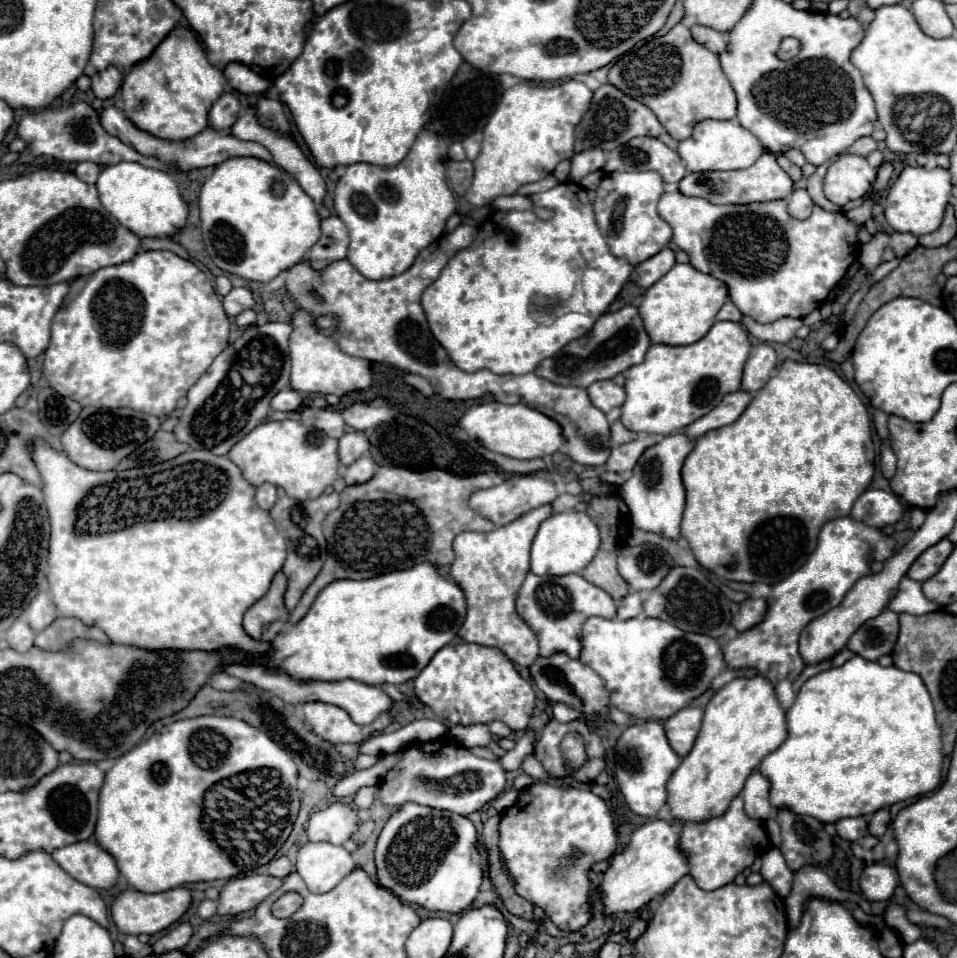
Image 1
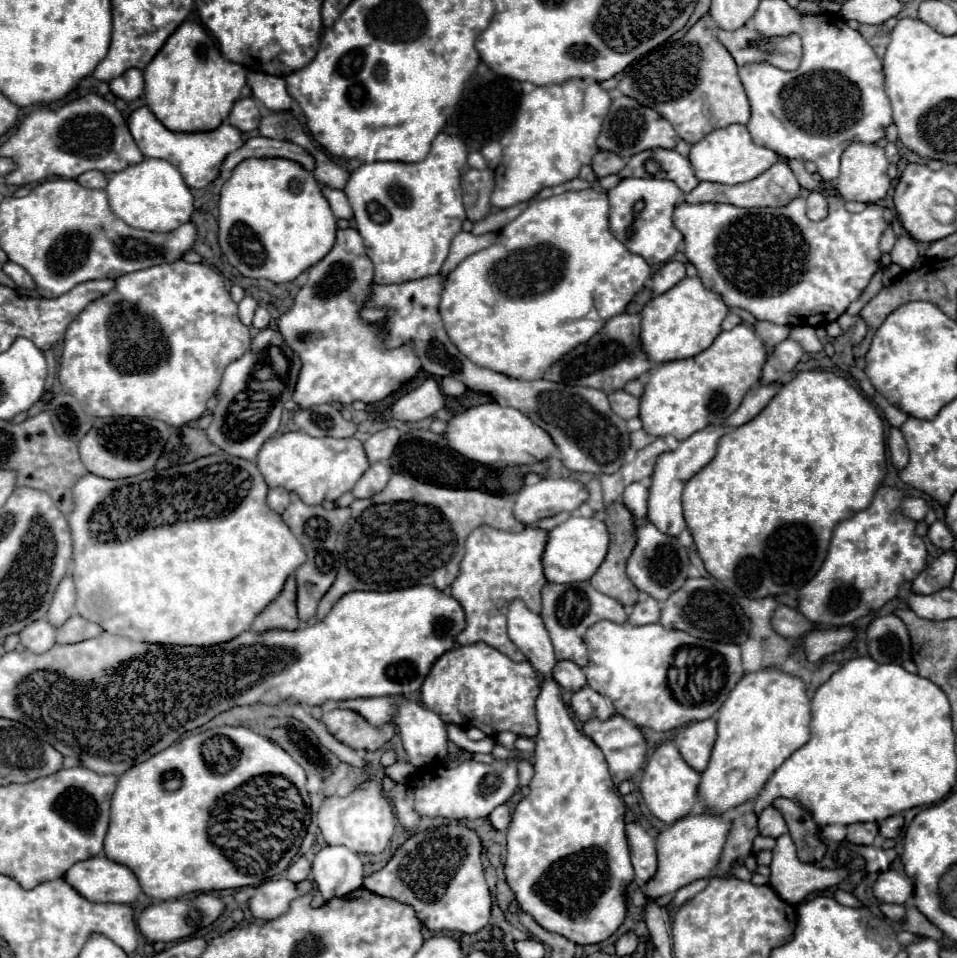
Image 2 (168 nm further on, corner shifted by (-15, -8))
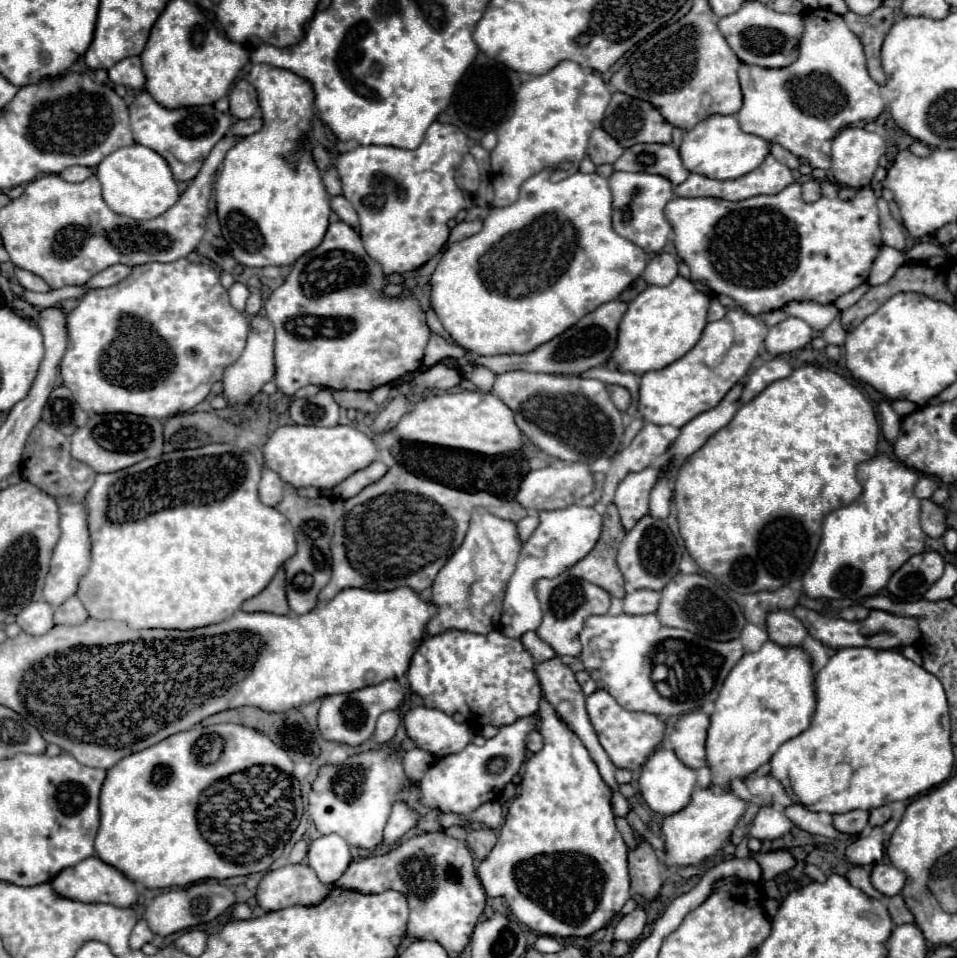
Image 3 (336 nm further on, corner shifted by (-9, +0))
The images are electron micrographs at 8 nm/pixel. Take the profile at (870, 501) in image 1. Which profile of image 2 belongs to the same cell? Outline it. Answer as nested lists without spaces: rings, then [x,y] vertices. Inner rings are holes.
[[[908,497],[902,505],[904,509],[904,515],[906,517],[912,517],[914,521],[922,521],[926,511],[928,511],[928,501],[922,499],[922,497]]]

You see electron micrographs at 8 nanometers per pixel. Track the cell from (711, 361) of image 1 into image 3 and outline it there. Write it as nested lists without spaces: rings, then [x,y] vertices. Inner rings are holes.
[[[730,309],[724,319],[708,323],[700,341],[684,357],[664,369],[648,371],[640,377],[638,411],[644,421],[680,429],[696,415],[718,405],[722,397],[746,377],[760,353],[766,333],[768,327],[742,309]]]

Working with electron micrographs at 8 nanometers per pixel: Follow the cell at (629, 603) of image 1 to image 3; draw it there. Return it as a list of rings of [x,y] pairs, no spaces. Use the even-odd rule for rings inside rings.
[[[650,589],[632,591],[632,593],[628,593],[624,597],[624,613],[628,613],[628,615],[656,613],[658,601],[660,601],[660,593],[658,591],[650,591]]]

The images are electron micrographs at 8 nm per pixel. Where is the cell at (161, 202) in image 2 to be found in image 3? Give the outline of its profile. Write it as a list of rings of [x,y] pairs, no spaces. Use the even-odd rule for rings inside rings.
[[[138,143],[110,153],[98,165],[96,177],[102,183],[102,197],[104,197],[106,205],[114,213],[120,213],[120,215],[126,215],[132,219],[160,217],[180,197],[180,191],[174,181],[174,175],[170,173],[168,161],[162,155],[158,155],[152,149],[138,145]]]

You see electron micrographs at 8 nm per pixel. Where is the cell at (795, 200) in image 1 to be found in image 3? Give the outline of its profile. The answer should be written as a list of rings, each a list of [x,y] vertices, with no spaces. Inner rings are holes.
[[[814,179],[802,183],[802,199],[804,199],[806,203],[818,201],[818,199],[820,199],[820,183],[814,181]]]

